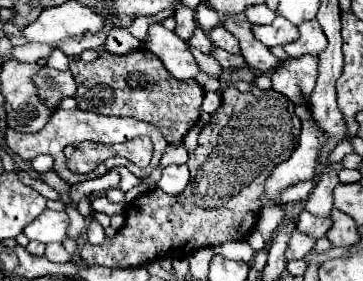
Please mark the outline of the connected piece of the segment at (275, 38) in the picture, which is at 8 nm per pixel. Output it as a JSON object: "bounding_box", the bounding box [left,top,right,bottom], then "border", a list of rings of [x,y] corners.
{"bounding_box":[252,16,298,48],"border":[[[276,16],[274,22],[268,24],[268,26],[254,26],[252,34],[256,36],[256,40],[260,40],[268,48],[278,46],[278,44],[284,46],[284,44],[294,42],[298,38],[298,26],[290,24],[282,16]]]}

